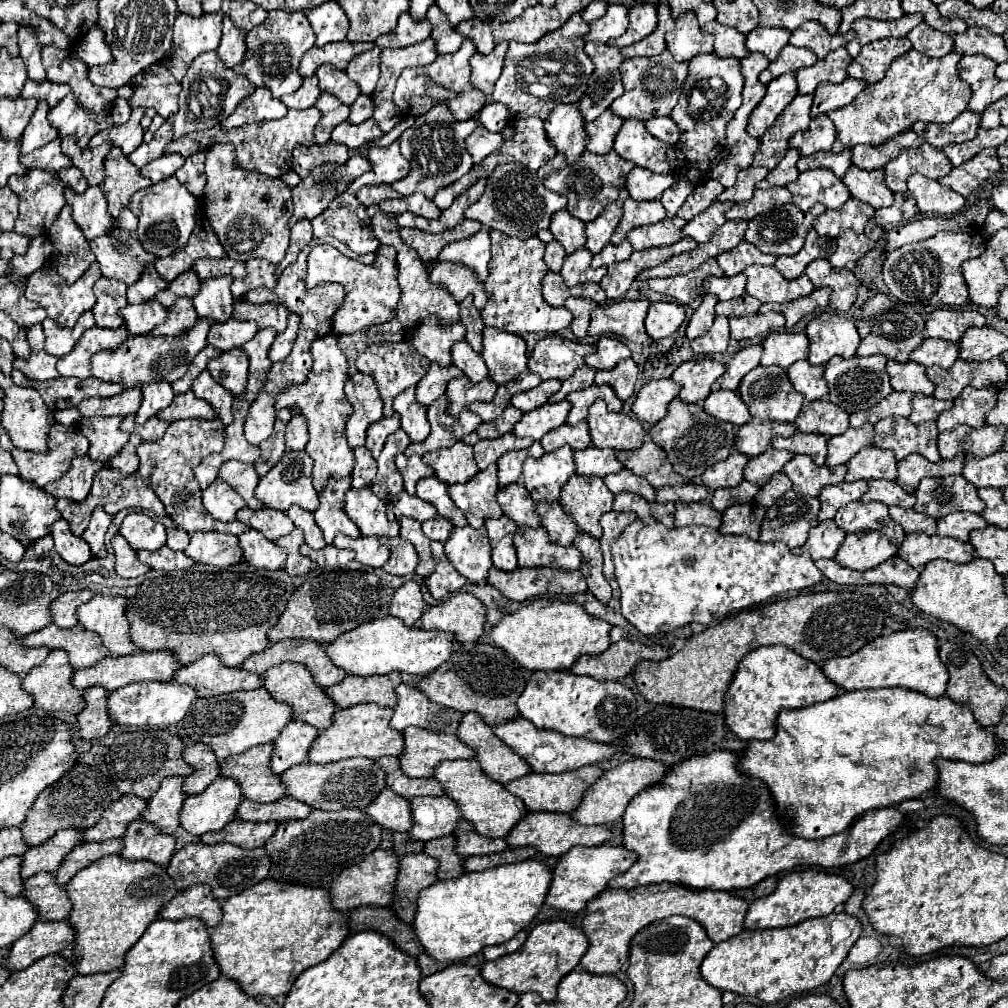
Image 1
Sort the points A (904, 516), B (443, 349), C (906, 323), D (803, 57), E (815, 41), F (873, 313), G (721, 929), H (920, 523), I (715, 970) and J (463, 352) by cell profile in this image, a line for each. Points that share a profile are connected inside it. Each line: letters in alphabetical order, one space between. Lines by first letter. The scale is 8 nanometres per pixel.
A H
B
C F
D
E
G
I
J

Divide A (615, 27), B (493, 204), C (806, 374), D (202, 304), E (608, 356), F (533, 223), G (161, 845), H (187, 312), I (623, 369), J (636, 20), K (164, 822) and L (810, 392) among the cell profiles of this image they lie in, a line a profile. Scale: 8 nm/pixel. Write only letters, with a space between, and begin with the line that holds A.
A
B F
C L
D
E
G
H
I
J
K

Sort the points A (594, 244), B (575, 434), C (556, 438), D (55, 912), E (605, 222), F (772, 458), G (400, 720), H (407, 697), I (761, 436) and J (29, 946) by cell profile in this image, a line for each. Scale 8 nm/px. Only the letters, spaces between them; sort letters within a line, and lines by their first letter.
A E
B C
D
F
G H
I
J

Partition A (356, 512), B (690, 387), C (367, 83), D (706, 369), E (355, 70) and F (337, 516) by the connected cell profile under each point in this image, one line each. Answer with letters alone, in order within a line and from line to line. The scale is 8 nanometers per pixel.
A
B D
C E
F

